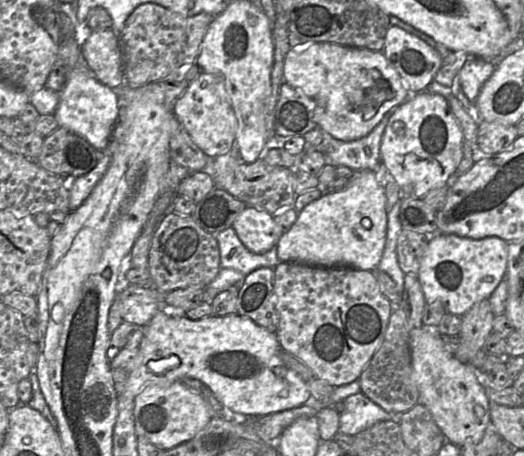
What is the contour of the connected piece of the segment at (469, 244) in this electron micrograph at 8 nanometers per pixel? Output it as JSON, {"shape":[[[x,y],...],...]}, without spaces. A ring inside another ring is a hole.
{"shape":[[[432,234],[417,274],[426,302],[440,302],[448,313],[462,316],[475,303],[489,299],[506,275],[508,243],[496,236],[472,239],[456,234]]]}

